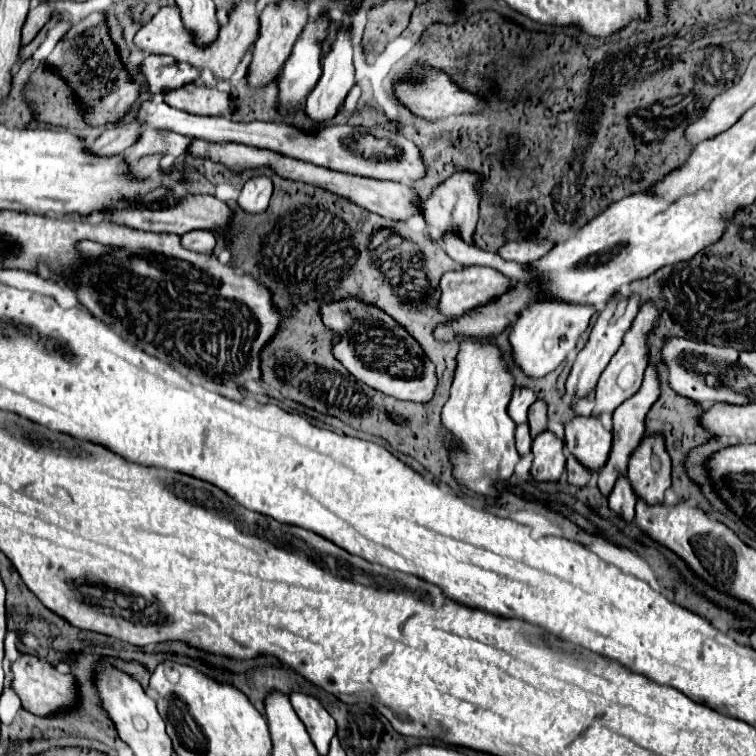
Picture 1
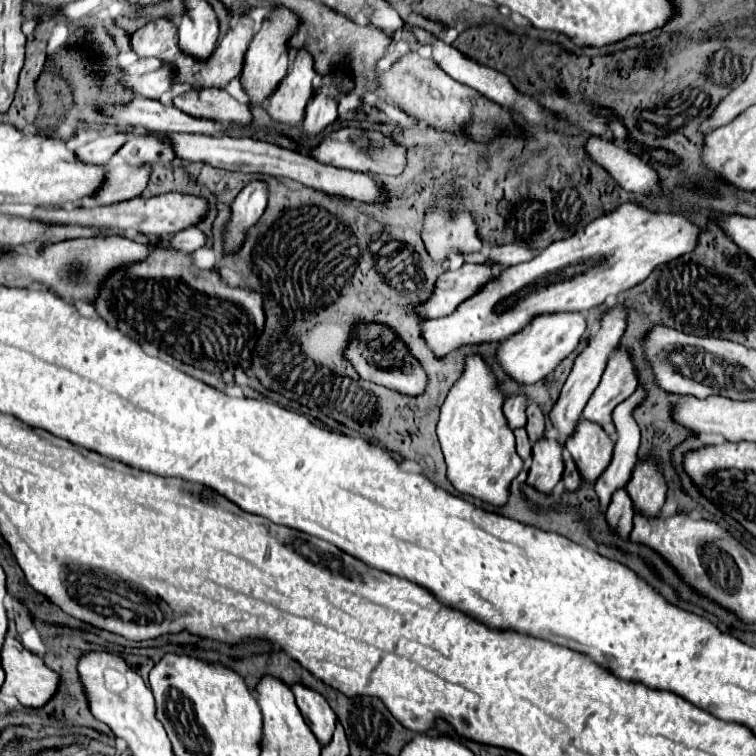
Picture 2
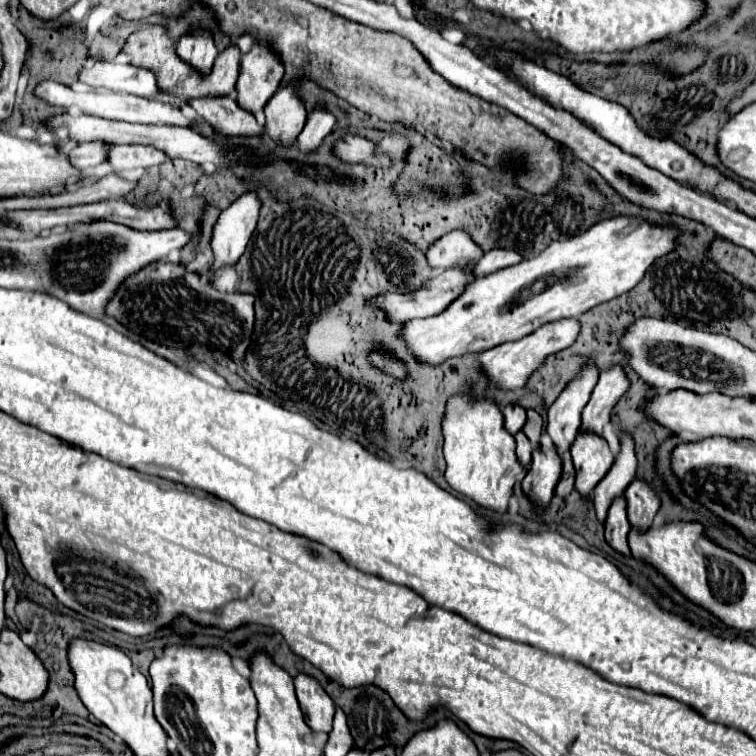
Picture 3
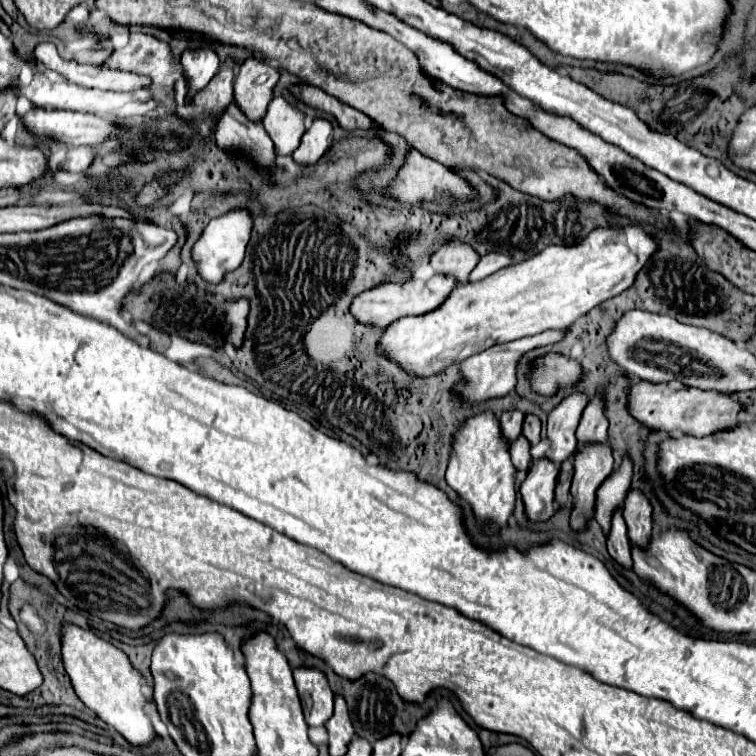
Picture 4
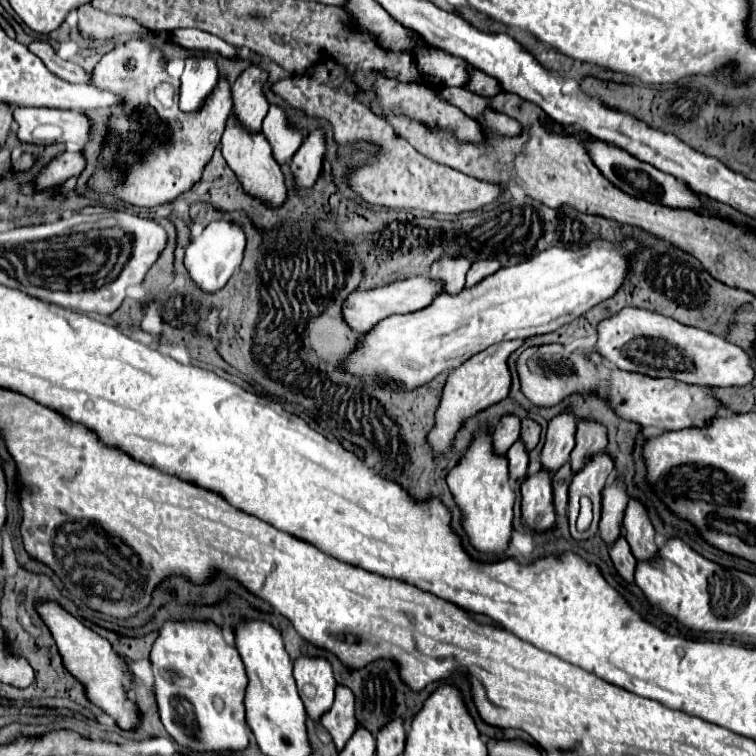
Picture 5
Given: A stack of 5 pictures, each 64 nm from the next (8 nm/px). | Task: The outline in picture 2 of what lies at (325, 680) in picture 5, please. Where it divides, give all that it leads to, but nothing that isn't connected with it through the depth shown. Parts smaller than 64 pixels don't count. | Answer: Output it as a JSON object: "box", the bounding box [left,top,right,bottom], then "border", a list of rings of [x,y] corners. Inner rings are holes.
{"box":[292,682,336,744],"border":[[[296,682],[292,686],[292,692],[294,692],[296,704],[298,704],[306,724],[314,732],[314,736],[322,744],[328,744],[328,740],[332,738],[332,732],[334,732],[334,724],[336,724],[336,714],[330,708],[328,700],[320,692],[316,692],[300,682]]]}

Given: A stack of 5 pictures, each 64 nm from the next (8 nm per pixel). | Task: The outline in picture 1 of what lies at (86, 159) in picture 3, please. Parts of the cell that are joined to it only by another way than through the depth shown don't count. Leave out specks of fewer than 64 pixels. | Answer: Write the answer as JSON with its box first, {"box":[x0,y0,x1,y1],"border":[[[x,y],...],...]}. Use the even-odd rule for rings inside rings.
{"box":[86,122,140,156],"border":[[[128,122],[124,126],[108,128],[104,130],[92,144],[86,146],[86,150],[94,156],[116,156],[122,154],[128,146],[132,146],[138,138],[140,122]]]}

